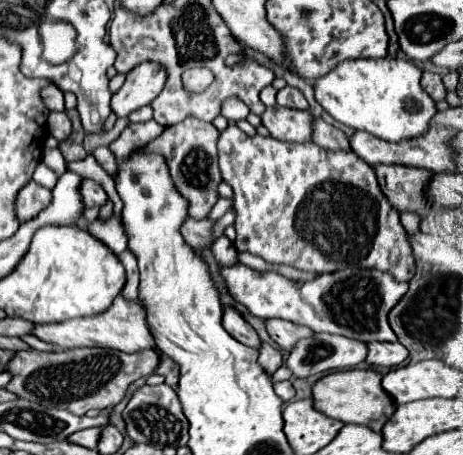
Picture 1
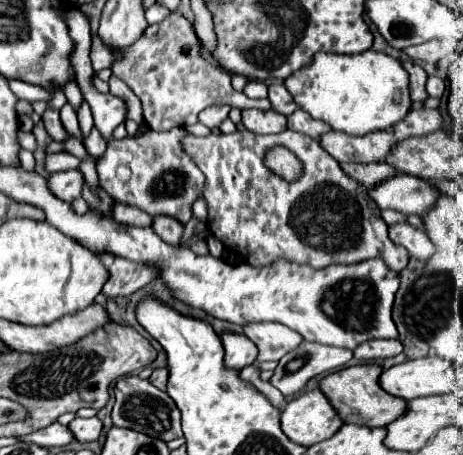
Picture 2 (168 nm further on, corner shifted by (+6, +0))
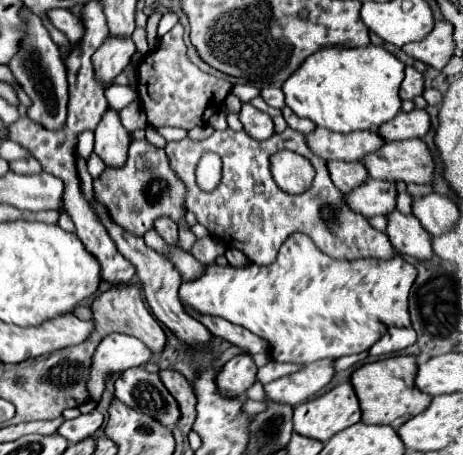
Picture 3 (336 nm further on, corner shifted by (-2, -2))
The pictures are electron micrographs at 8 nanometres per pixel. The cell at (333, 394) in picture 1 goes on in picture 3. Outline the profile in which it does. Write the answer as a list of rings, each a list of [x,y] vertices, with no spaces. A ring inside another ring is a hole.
[[[394,355],[374,363],[366,363],[354,371],[350,381],[360,401],[362,421],[372,425],[392,425],[398,429],[402,423],[416,417],[430,405],[432,397],[428,393],[422,393],[414,383],[418,371],[416,361],[418,359],[414,355]]]

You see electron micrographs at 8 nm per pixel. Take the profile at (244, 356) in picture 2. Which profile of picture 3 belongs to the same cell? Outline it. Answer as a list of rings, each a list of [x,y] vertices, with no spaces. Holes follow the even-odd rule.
[[[248,353],[230,359],[216,375],[218,391],[226,399],[244,397],[254,383],[256,383],[256,365],[252,361],[252,355]]]

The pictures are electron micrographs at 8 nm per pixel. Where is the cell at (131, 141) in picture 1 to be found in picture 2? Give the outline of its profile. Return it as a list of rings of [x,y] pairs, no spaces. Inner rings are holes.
[[[52,153],[46,157],[46,169],[50,173],[54,171],[68,171],[68,169],[80,169],[80,159],[70,153]]]

